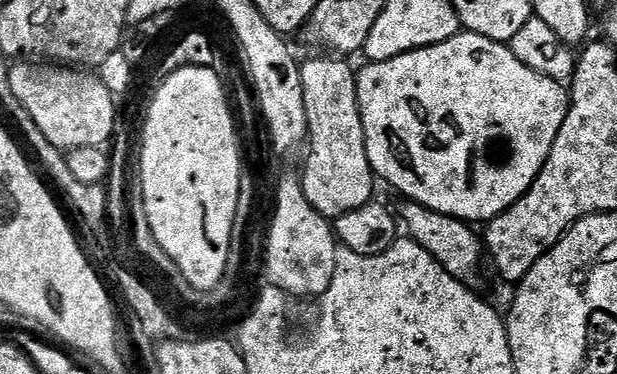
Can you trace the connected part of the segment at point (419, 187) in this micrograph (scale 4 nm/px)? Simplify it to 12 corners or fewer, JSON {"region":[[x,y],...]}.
{"region":[[461,30],[365,63],[373,173],[487,222],[538,178],[561,81]]}

